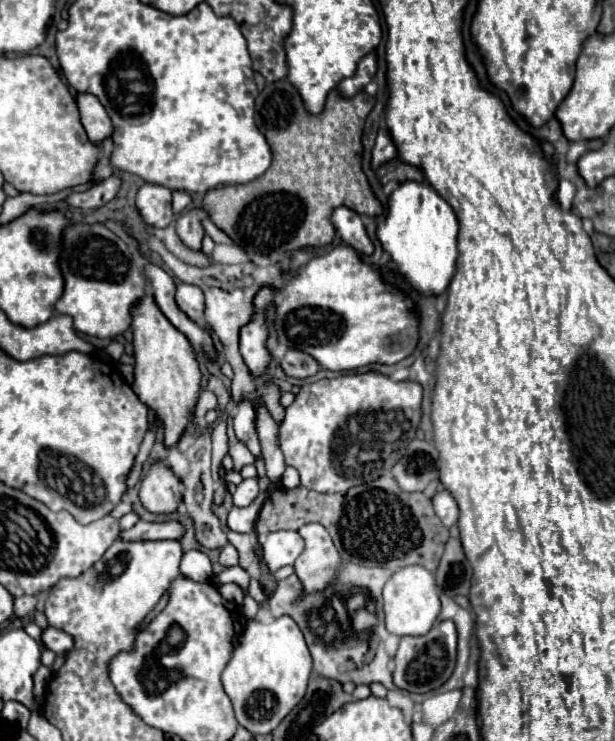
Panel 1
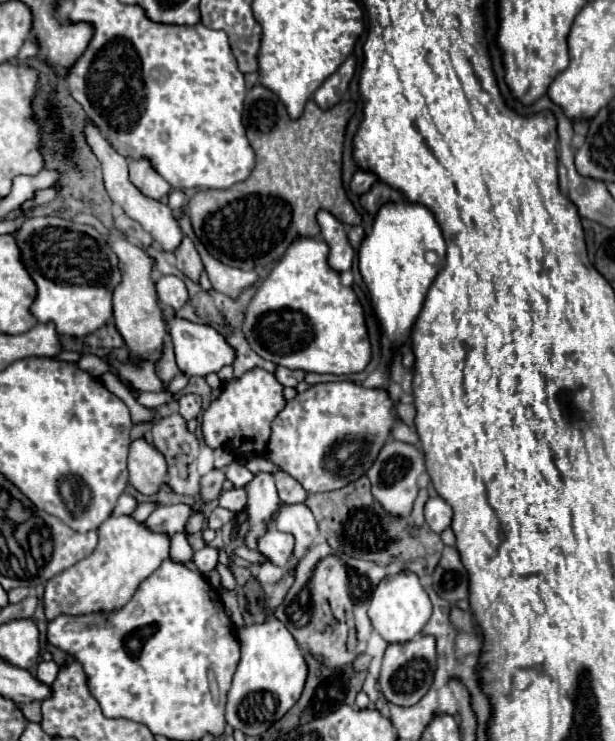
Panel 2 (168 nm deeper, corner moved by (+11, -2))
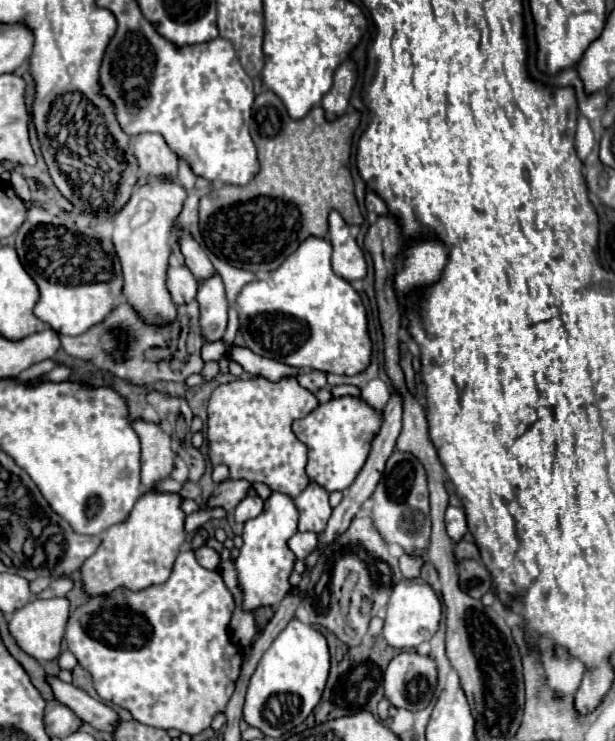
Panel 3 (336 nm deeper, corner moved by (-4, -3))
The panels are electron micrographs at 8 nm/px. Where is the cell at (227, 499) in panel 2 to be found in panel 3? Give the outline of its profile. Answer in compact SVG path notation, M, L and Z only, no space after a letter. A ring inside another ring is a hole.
M250 494L246 496L238 506L236 506L236 512L234 512L234 520L236 522L246 522L250 518L256 518L264 508L264 500L256 494Z

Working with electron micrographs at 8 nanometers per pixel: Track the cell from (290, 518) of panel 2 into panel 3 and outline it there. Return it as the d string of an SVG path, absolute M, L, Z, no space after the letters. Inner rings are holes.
M310 482L306 486L306 490L294 498L294 504L296 504L298 514L300 514L298 530L322 532L326 528L326 522L332 514L332 508L328 504L328 492L322 486L318 486L316 482Z

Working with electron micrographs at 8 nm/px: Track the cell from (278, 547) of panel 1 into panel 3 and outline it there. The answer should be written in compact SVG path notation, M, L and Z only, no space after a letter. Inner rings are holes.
M296 532L290 538L288 546L296 554L298 560L304 560L308 554L312 554L318 548L318 534L314 534L314 532Z

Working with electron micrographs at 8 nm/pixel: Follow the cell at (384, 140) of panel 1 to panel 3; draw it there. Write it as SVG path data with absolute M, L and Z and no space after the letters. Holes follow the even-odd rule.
M374 192L366 194L366 208L368 208L368 212L376 212L378 216L386 216L386 212L388 212L386 202L378 194L374 194Z

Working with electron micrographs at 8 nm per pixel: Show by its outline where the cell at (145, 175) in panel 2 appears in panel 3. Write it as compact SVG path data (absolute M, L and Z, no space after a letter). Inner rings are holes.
M138 134L132 138L134 156L138 158L140 170L146 176L168 176L176 180L178 156L168 148L166 140L160 134Z

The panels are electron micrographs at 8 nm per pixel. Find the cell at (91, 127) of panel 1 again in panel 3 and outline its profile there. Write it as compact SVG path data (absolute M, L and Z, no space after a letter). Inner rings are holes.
M174 230L176 236L178 236L178 242L180 242L180 248L182 248L182 254L186 258L186 266L188 270L194 274L194 278L198 282L204 282L208 280L208 276L214 276L214 268L212 268L212 262L208 260L208 256L202 252L202 248L198 246L198 242L184 230Z

